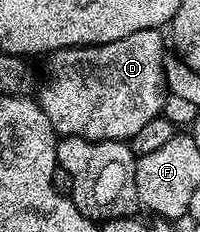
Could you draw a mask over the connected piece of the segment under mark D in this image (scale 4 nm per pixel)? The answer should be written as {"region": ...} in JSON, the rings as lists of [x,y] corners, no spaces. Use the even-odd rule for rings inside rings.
{"region":[[[156,27],[140,29],[140,33],[120,37],[120,41],[93,43],[90,47],[65,47],[49,52],[45,60],[46,80],[36,94],[36,102],[48,117],[54,132],[62,137],[71,135],[92,141],[128,141],[147,121],[163,114],[162,102],[168,99],[165,83],[168,43],[162,40],[162,34]]]}

